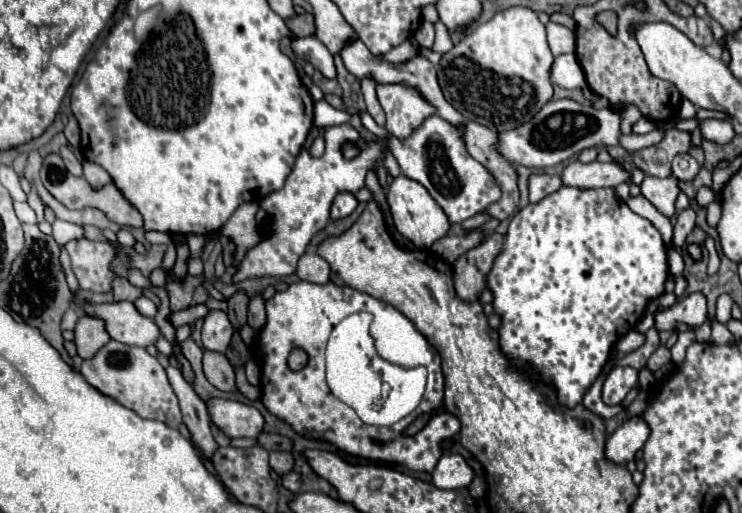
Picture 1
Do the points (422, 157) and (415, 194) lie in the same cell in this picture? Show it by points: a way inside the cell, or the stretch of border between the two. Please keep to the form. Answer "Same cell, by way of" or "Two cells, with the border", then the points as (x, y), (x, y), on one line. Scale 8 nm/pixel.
Two cells, with the border (402, 175), (424, 186), (428, 190), (428, 194), (438, 203), (438, 206), (444, 210), (451, 223)

